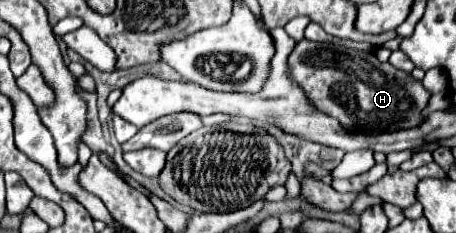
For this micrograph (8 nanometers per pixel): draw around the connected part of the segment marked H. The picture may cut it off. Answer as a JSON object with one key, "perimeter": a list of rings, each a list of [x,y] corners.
{"perimeter":[[[307,39],[299,41],[291,53],[289,75],[305,89],[319,111],[365,135],[419,127],[425,121],[423,109],[431,97],[421,81],[413,81],[409,73],[395,69],[391,63],[381,63],[375,53]]]}

